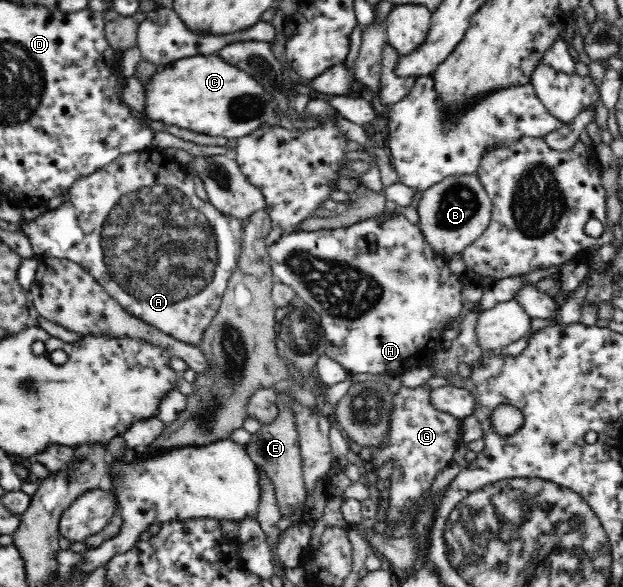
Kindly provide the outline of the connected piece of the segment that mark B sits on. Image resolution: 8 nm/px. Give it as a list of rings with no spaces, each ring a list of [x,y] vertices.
[[[476,173],[447,176],[422,191],[415,208],[419,216],[417,226],[427,245],[435,255],[447,259],[447,262],[456,254],[461,256],[487,230],[492,211],[491,199]]]

